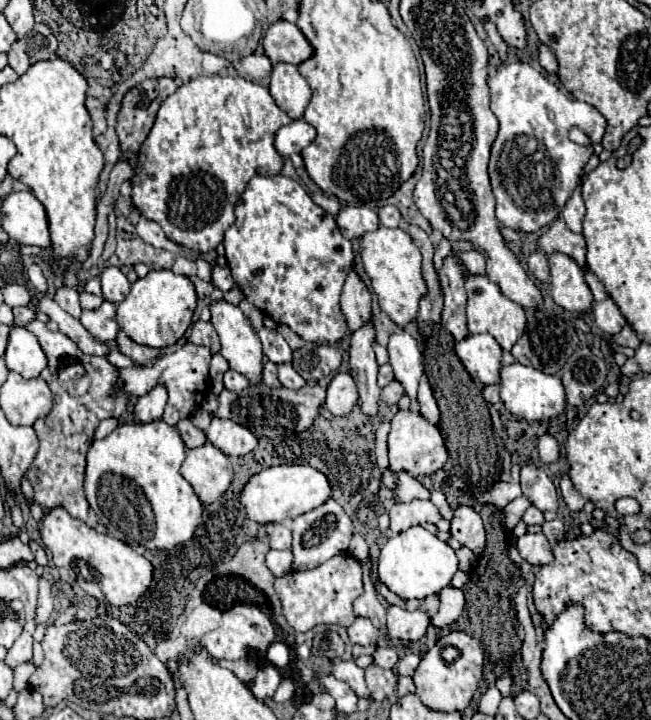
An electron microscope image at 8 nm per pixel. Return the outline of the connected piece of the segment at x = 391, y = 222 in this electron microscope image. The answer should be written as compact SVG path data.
M383 206L379 208L379 222L387 228L397 228L401 222L401 214L395 206Z

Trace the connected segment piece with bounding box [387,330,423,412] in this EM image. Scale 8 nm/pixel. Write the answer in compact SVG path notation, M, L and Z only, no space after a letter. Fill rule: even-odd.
M399 330L391 334L389 338L389 364L393 366L395 380L399 380L405 388L405 392L411 396L411 408L419 412L419 404L415 400L419 378L423 376L423 354L413 336L409 336L405 330Z

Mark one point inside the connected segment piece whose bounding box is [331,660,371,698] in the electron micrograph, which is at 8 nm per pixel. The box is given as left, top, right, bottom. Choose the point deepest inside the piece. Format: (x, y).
(349, 672)

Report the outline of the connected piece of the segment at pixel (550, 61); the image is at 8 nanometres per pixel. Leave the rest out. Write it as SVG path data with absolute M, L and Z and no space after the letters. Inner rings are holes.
M539 44L539 64L549 72L549 74L557 74L559 70L559 64L557 64L557 58L553 54L553 50L547 46L547 44Z

